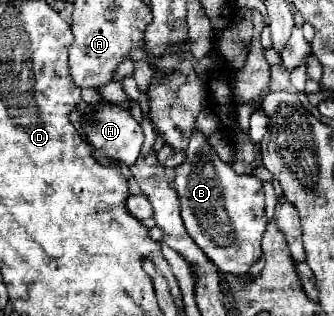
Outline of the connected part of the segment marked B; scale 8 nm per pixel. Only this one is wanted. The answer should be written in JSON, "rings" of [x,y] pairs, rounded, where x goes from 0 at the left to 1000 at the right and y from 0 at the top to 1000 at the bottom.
{"rings":[[[581,418],[557,468],[557,513],[521,532],[521,595],[539,620],[545,696],[569,753],[653,842],[659,861],[731,873],[778,823],[778,759],[796,728],[790,595],[766,557],[713,557],[689,519],[671,519],[623,462],[617,430]]]}

